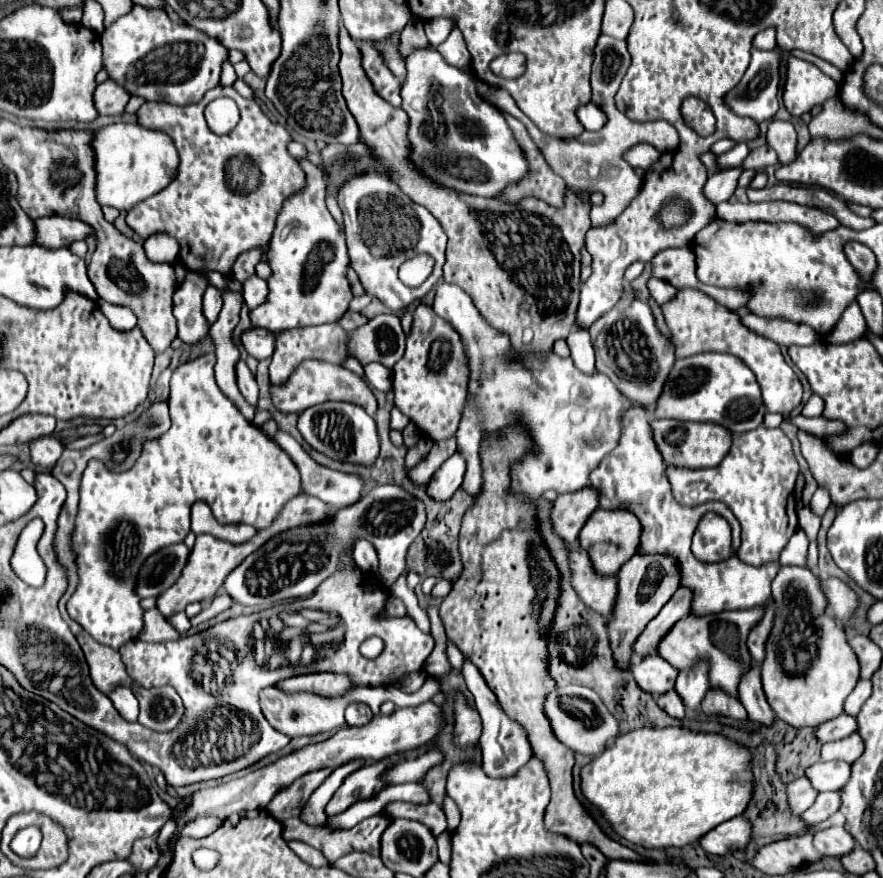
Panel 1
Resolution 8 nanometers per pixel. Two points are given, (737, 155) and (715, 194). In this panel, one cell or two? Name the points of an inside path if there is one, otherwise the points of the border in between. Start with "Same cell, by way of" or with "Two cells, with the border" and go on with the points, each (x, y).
Two cells, with the border (718, 170), (742, 166)

